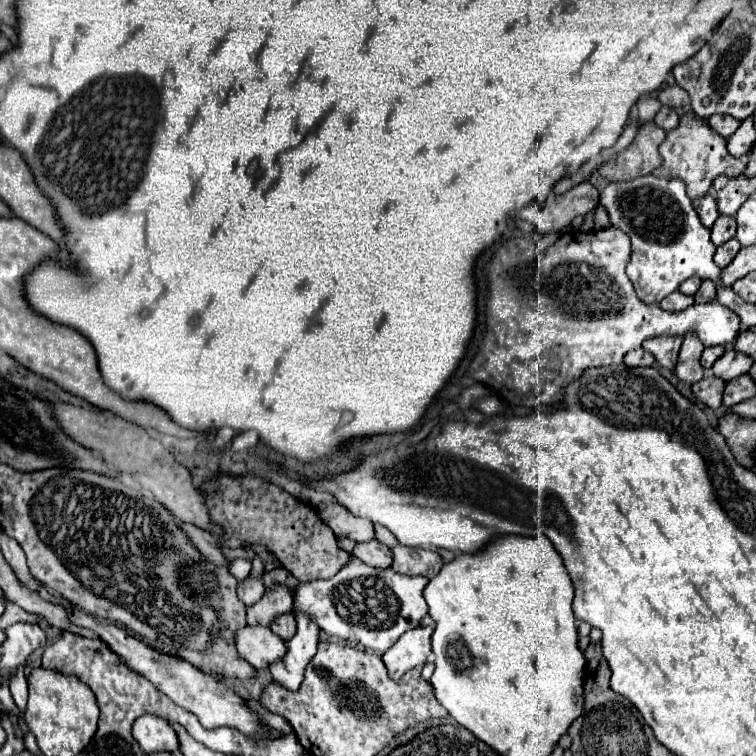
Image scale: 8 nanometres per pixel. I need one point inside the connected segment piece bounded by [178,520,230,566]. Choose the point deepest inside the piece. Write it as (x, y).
(204, 541)

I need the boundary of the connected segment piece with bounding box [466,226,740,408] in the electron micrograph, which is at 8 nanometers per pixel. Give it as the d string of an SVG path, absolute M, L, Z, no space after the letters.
M610 226L610 228L602 228L602 230L592 230L592 232L566 232L562 234L556 244L548 246L544 252L536 252L534 248L534 242L528 242L524 238L514 238L514 240L504 240L496 252L490 256L490 260L486 262L484 270L486 270L486 310L484 310L484 320L486 320L486 330L482 334L482 344L478 346L478 352L476 356L472 358L470 366L468 366L468 376L472 376L474 380L494 388L496 392L504 394L504 402L508 406L518 406L518 408L534 408L538 404L542 406L552 406L552 404L560 404L562 398L564 398L564 386L568 384L568 380L576 380L586 368L592 368L592 366L610 366L612 362L614 364L620 364L624 354L628 350L634 350L634 348L640 348L642 342L646 338L654 338L654 336L684 336L686 332L696 332L700 342L704 346L732 346L738 332L740 332L740 318L726 306L722 306L720 302L714 302L714 304L692 304L690 308L682 310L682 312L666 312L662 308L658 308L658 304L644 304L638 296L636 296L636 290L630 282L630 278L626 276L626 264L630 260L630 238L620 232L618 228Z

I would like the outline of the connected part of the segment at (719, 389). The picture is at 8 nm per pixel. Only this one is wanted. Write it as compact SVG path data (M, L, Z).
M708 374L708 376L704 376L704 380L692 384L692 390L698 396L698 400L702 400L704 404L708 404L710 408L718 408L722 404L724 386L726 386L724 380Z

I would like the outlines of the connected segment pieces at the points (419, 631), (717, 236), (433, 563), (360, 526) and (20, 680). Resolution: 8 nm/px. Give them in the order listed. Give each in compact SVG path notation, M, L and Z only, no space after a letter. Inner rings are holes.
M418 626L412 632L400 636L400 640L382 656L392 680L400 680L408 670L424 666L430 656L432 628Z
M720 216L712 226L712 244L720 246L730 238L734 238L734 234L736 234L736 220L732 216Z
M404 546L392 548L392 568L400 574L434 578L442 566L444 566L444 562L442 562L440 554L434 550L404 548Z
M328 502L318 504L316 508L318 516L324 520L324 524L328 524L328 528L332 528L332 532L336 532L336 536L346 536L356 542L368 542L374 538L372 522L352 516L344 506Z
M16 672L10 676L10 692L12 692L12 698L18 706L21 716L24 716L26 710L26 700L28 700L28 684L26 684L26 676L24 672Z

